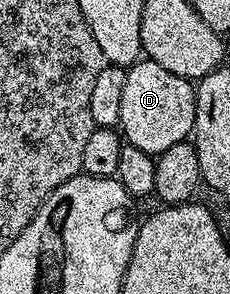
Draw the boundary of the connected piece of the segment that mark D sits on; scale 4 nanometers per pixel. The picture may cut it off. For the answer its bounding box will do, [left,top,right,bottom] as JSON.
[119,58,196,154]

